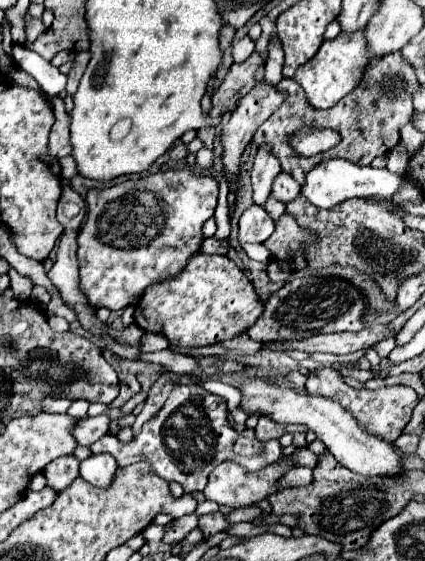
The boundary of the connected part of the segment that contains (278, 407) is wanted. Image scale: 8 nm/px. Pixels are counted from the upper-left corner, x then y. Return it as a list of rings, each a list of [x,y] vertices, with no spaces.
[[[245,379],[241,385],[243,401],[241,407],[247,413],[257,415],[269,415],[277,423],[303,423],[307,425],[323,443],[325,447],[345,465],[347,469],[361,473],[365,477],[369,475],[393,475],[401,471],[399,455],[393,451],[393,445],[387,441],[373,437],[365,433],[357,421],[351,417],[349,411],[345,411],[339,403],[325,399],[325,397],[311,397],[307,393],[297,393],[291,387],[287,387],[283,381],[265,381],[265,379]]]

